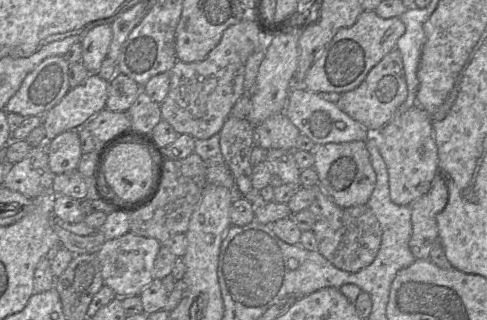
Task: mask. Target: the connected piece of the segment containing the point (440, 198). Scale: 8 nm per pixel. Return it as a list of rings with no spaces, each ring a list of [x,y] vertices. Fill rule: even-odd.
[[[438,174],[429,191],[411,204],[412,234],[409,247],[416,259],[430,259],[433,244],[438,240],[437,215],[447,202],[447,184]]]

